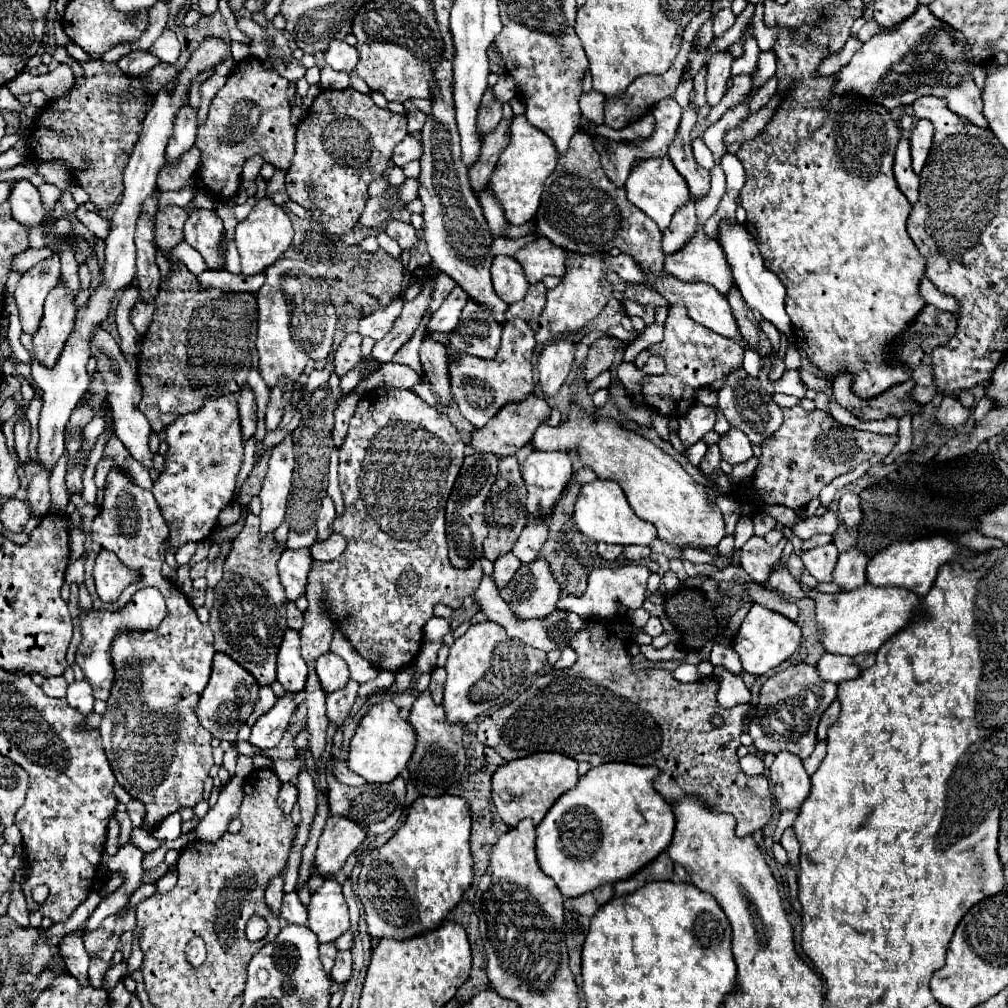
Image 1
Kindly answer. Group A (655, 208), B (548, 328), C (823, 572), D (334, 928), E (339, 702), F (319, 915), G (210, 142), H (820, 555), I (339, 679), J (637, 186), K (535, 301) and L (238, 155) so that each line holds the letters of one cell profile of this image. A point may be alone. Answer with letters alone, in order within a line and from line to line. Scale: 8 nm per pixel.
A J
B
C H
D F
E
G L
I
K

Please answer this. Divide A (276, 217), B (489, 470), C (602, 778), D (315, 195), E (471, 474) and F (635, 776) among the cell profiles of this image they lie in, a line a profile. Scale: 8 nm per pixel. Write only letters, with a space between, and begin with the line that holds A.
A
B E
C F
D

